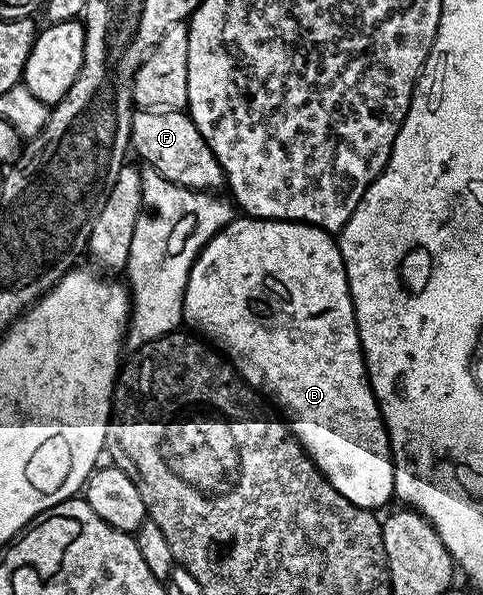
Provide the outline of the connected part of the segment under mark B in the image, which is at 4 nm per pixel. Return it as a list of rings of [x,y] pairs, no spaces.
[[[239,217],[228,223],[203,246],[202,253],[191,266],[183,298],[183,323],[191,326],[192,328],[188,328],[192,332],[198,333],[208,344],[213,345],[215,350],[234,367],[235,374],[243,382],[262,393],[268,400],[279,399],[280,405],[287,407],[292,419],[289,423],[292,435],[298,439],[299,444],[306,451],[307,456],[314,461],[320,473],[327,478],[329,485],[333,485],[333,489],[341,493],[341,497],[345,497],[358,507],[372,509],[380,509],[379,507],[385,506],[387,502],[392,502],[395,494],[395,467],[391,464],[391,444],[387,441],[387,427],[383,424],[382,413],[379,412],[375,390],[371,388],[371,382],[367,380],[367,363],[363,359],[363,346],[359,340],[355,306],[351,300],[351,282],[347,279],[347,267],[339,252],[338,242],[328,232],[321,227],[313,227],[310,223],[274,219]]]

